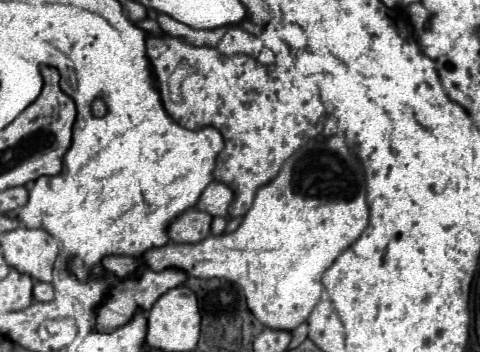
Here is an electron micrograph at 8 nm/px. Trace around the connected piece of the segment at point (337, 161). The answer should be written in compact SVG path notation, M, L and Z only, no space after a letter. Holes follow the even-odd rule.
M318 136L318 138L314 138L314 140L310 140L310 142L308 142L308 144L306 144L306 146L302 146L302 148L300 148L300 150L298 150L298 152L296 152L296 154L294 154L294 156L292 156L292 158L288 158L288 160L286 160L286 162L284 162L284 166L282 166L282 170L280 170L280 174L278 174L278 176L276 176L276 178L274 178L274 180L272 180L272 182L270 182L270 184L266 184L266 186L262 186L262 188L260 188L260 190L258 190L258 194L256 194L256 198L254 198L254 204L252 204L252 208L250 208L250 210L248 210L248 214L246 214L246 216L244 216L244 218L242 218L242 224L240 224L240 226L238 226L238 228L236 228L236 230L234 230L234 232L230 232L230 234L220 234L220 236L208 236L208 238L204 238L204 240L202 240L202 242L198 242L198 244L174 244L174 242L170 242L170 244L166 244L166 246L162 246L162 248L154 248L154 250L148 250L148 252L146 252L146 254L144 254L144 256L142 256L142 258L130 258L130 256L108 256L108 258L104 258L104 268L106 268L106 270L108 270L108 272L112 272L112 274L116 274L116 276L118 276L118 278L126 278L126 276L130 276L130 274L132 274L132 272L134 272L134 270L136 270L136 268L138 268L138 266L140 266L140 264L146 264L146 266L148 266L148 268L150 268L150 270L164 270L164 268L180 268L180 270L184 270L184 272L188 272L188 274L190 274L190 276L196 276L196 278L214 278L214 276L216 276L216 278L224 278L224 280L230 280L230 282L236 282L236 284L238 284L238 286L240 286L240 288L242 288L242 290L244 290L244 294L246 294L246 300L248 300L248 308L250 308L250 312L252 312L252 314L254 314L254 316L256 316L256 318L258 318L258 320L260 320L260 322L262 322L262 324L264 324L264 326L270 326L270 328L274 328L274 330L294 330L294 328L296 328L296 326L300 326L300 324L302 324L302 322L306 322L306 320L308 320L308 316L310 316L310 312L312 312L312 308L314 308L314 306L316 306L316 304L318 304L318 300L320 300L320 294L322 294L322 284L320 284L320 278L322 278L322 274L324 274L324 270L328 270L328 268L330 268L330 264L332 264L332 262L334 262L334 260L336 260L336 256L338 256L338 254L340 254L340 252L344 252L344 248L348 248L348 246L352 246L352 244L354 244L354 240L356 240L356 238L358 238L358 236L360 236L360 234L362 234L362 230L364 230L364 228L366 228L366 226L368 226L368 204L366 204L366 184L364 184L364 172L362 172L362 168L360 168L360 162L358 162L358 160L356 160L356 154L352 154L352 150L350 150L350 148L348 148L348 144L346 144L346 140L344 140L344 136L332 136L332 138L324 138L324 136ZM324 184L334 184L334 194L332 194L332 192L330 192L330 190L328 190L328 188L326 188L326 186L324 186Z

